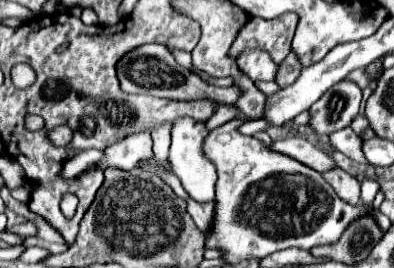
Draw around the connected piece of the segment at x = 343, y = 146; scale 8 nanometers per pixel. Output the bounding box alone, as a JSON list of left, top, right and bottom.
[330,128,368,164]

